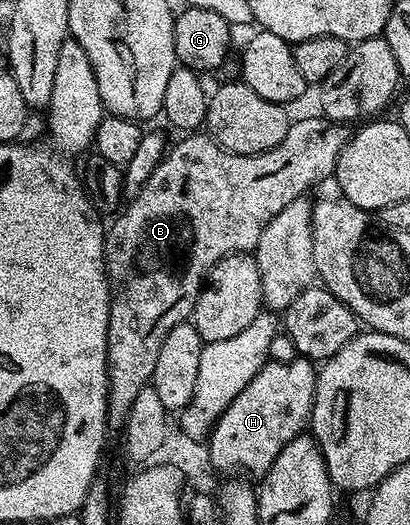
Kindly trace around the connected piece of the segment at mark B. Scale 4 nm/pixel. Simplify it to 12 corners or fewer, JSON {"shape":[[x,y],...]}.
{"shape":[[348,130],[179,137],[105,231],[106,424],[211,268],[333,175]]}

